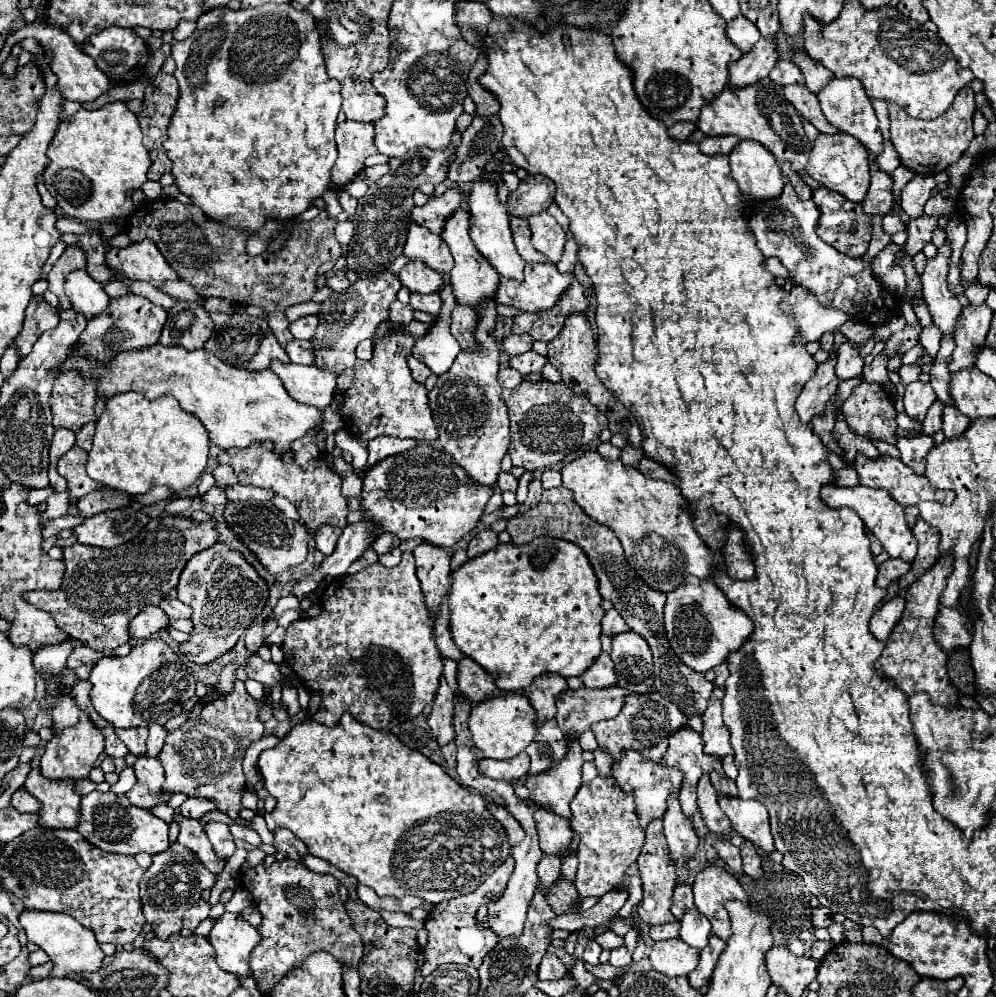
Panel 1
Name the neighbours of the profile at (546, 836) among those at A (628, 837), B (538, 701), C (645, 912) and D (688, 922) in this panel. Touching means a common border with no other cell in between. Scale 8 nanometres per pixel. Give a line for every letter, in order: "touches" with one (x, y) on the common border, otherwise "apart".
A: touches (571, 826)
B: apart
C: apart
D: apart

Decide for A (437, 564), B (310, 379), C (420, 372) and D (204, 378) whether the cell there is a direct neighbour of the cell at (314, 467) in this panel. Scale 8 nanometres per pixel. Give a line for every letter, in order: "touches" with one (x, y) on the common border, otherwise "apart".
A: apart
B: apart
C: apart
D: touches (253, 442)

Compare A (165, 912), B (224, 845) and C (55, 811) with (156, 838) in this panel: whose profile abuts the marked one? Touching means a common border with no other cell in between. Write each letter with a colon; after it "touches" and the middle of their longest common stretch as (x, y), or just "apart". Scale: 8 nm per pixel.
A: touches (161, 851)
B: apart
C: touches (79, 812)

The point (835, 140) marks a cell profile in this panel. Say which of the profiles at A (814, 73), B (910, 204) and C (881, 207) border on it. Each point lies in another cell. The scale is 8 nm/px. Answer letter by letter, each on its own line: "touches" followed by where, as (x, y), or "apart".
A: apart
B: apart
C: touches (870, 177)

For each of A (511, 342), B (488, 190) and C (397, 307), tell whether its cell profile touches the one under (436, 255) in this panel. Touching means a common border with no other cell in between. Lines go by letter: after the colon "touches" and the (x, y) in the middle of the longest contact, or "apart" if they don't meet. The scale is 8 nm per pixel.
A: apart
B: apart
C: apart

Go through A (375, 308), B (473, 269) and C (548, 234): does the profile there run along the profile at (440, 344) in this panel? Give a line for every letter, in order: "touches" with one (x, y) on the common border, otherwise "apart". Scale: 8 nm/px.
A: apart
B: touches (453, 293)
C: apart

